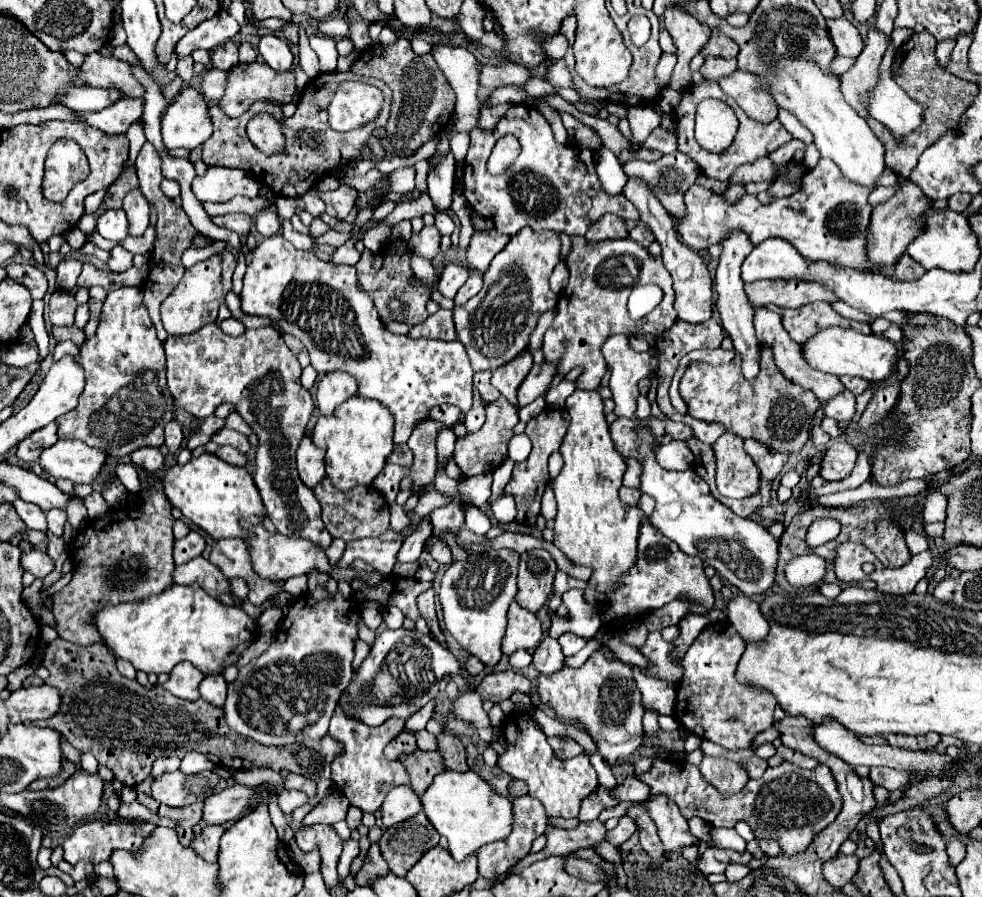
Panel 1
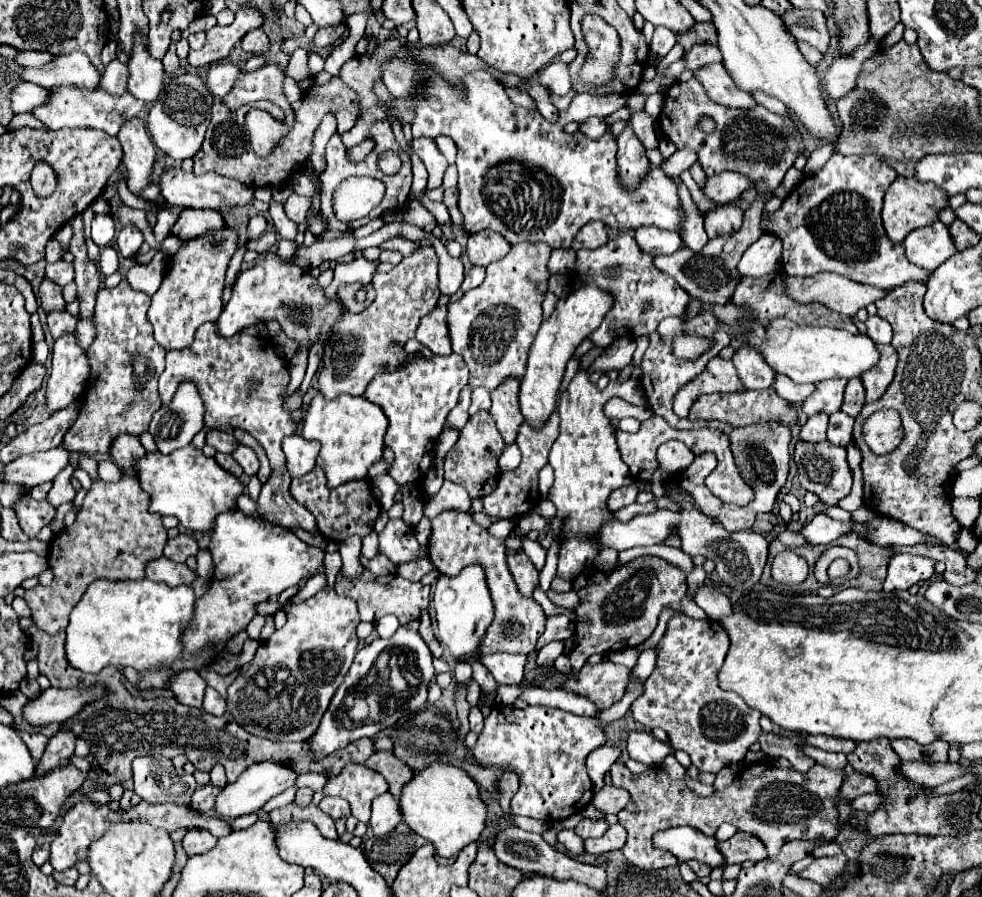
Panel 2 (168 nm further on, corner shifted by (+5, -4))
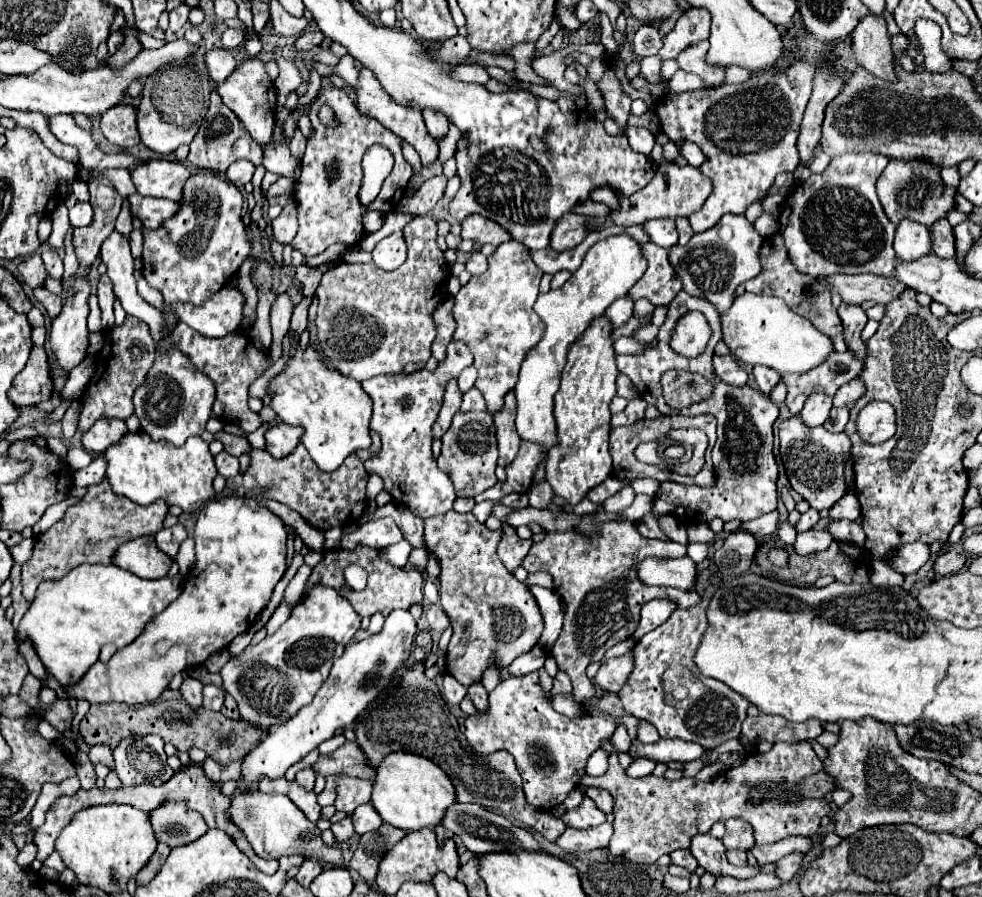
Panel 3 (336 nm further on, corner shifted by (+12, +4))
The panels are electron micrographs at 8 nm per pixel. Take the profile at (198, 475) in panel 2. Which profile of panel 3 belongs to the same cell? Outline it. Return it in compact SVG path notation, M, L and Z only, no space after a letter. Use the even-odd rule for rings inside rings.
M144 430L138 432L126 432L118 444L112 444L112 448L106 448L106 452L102 452L104 460L108 462L106 466L106 478L112 486L112 490L116 494L122 494L130 500L134 500L136 504L152 504L158 498L164 498L168 504L178 504L184 512L194 512L198 508L202 508L208 500L212 500L216 496L214 488L212 488L212 480L218 474L214 468L214 458L208 450L208 444L200 438L200 436L192 436L186 440L184 446L172 446L166 440L152 440Z

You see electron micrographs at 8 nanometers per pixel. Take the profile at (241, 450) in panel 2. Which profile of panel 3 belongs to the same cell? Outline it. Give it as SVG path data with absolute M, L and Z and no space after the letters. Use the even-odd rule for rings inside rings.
M298 444L296 450L292 450L288 456L276 460L266 450L252 450L250 452L252 464L244 472L244 492L246 498L266 498L276 500L292 510L296 510L310 526L316 530L330 530L340 524L354 524L364 512L366 512L366 480L368 472L364 468L364 462L352 454L348 456L340 468L334 472L320 470L314 460L310 458L304 444Z

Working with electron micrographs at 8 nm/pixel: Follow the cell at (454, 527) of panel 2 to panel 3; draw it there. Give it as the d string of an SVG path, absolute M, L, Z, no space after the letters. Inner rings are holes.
M454 510L440 514L440 516L432 516L426 520L426 530L424 530L424 538L426 538L426 548L430 554L436 556L436 560L440 562L440 576L438 576L438 584L440 584L440 606L444 608L444 612L448 614L448 618L452 620L452 640L446 648L446 670L448 674L452 674L460 684L464 684L466 688L474 682L478 682L482 678L482 672L486 668L506 668L514 662L514 658L518 658L520 654L530 652L542 634L542 614L538 610L538 604L532 596L532 592L518 582L500 562L498 554L496 554L496 546L502 538L502 532L492 532L488 530L484 524L480 524L472 514L458 514Z

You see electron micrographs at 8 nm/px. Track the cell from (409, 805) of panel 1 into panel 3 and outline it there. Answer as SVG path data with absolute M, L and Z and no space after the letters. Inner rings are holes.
M370 802L358 806L358 808L350 814L350 818L352 818L352 824L354 824L354 832L356 832L358 836L362 836L362 834L366 834L366 832L372 832L372 830L376 830L376 828L382 826L380 816L376 814L376 810L374 810L374 806L372 806Z

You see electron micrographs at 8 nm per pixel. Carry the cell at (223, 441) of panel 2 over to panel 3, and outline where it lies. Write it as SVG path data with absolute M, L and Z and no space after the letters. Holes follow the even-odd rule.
M218 432L216 440L220 440L224 444L224 450L232 456L240 456L240 454L252 450L250 442L244 436L232 436L232 434L226 434L226 432Z

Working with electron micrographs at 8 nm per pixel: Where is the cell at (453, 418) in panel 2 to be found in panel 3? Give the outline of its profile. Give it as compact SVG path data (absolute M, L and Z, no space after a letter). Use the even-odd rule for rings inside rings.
M468 366L460 376L458 376L458 386L460 386L460 392L464 394L466 390L470 390L476 382L476 368L474 366Z

